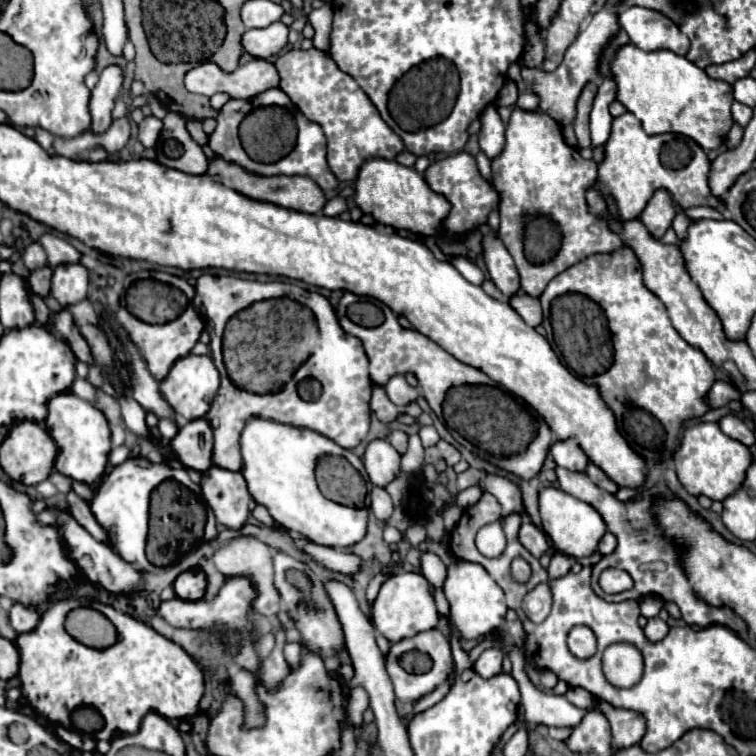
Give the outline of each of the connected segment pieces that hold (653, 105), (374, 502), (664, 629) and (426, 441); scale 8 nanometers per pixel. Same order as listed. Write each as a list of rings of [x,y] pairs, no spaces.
[[[633,43],[615,51],[609,71],[617,85],[617,101],[641,121],[645,133],[681,133],[695,139],[705,151],[717,149],[725,141],[733,125],[733,87],[727,81],[707,77],[703,69],[673,51],[647,53]]]
[[[373,487],[373,491],[371,491],[371,511],[375,513],[377,519],[383,519],[383,521],[387,521],[391,517],[393,501],[383,487]]]
[[[659,617],[649,619],[649,623],[645,627],[645,635],[649,641],[661,641],[667,633],[669,633],[669,625],[663,619],[659,619]]]
[[[421,427],[419,429],[419,437],[423,441],[423,447],[437,445],[437,441],[439,441],[439,433],[435,431],[435,427]]]

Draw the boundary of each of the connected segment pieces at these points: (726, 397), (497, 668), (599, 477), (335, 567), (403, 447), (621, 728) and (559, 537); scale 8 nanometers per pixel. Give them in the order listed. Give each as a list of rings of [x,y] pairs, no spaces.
[[[715,381],[711,391],[707,393],[705,401],[707,401],[709,409],[719,409],[719,407],[725,407],[731,399],[739,399],[739,397],[741,397],[741,393],[731,383]]]
[[[489,647],[479,655],[479,659],[473,663],[473,667],[481,677],[489,679],[489,677],[501,673],[501,661],[503,661],[503,651],[497,647]]]
[[[587,465],[587,469],[585,469],[585,473],[589,475],[589,479],[597,485],[597,487],[601,487],[601,489],[605,489],[605,491],[609,491],[609,493],[615,493],[619,487],[599,469],[599,467],[595,467],[595,465]]]
[[[295,537],[295,547],[299,547],[301,551],[307,551],[315,561],[319,561],[321,565],[325,565],[331,571],[339,571],[339,573],[345,573],[345,575],[359,571],[359,557],[353,555],[353,553],[315,545],[311,541],[303,541],[301,537]]]
[[[391,431],[389,437],[387,437],[387,441],[389,441],[401,455],[405,455],[405,451],[407,451],[407,433],[403,433],[403,431]]]
[[[601,701],[599,709],[609,719],[611,729],[613,729],[613,743],[611,743],[613,751],[631,747],[639,743],[641,737],[645,735],[645,719],[639,713],[617,709],[609,705],[607,701]]]
[[[547,487],[539,493],[539,513],[541,513],[541,525],[545,533],[551,537],[557,551],[565,555],[573,555],[577,559],[589,557],[597,551],[599,539],[605,535],[607,525],[603,523],[603,517],[581,499],[575,499],[573,495],[567,495],[561,489]]]

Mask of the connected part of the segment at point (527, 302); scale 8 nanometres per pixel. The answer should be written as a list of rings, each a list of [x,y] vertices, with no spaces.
[[[515,295],[515,299],[509,301],[509,305],[521,315],[521,319],[529,325],[529,327],[537,327],[543,319],[541,315],[541,305],[539,305],[539,299],[531,299],[529,295]]]

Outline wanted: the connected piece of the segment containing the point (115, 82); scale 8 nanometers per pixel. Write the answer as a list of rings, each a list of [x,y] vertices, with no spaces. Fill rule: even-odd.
[[[113,63],[101,71],[99,83],[91,91],[91,103],[89,103],[91,117],[93,117],[93,123],[91,123],[93,133],[103,133],[111,125],[113,121],[111,109],[115,105],[121,83],[123,83],[123,69],[119,65]]]

